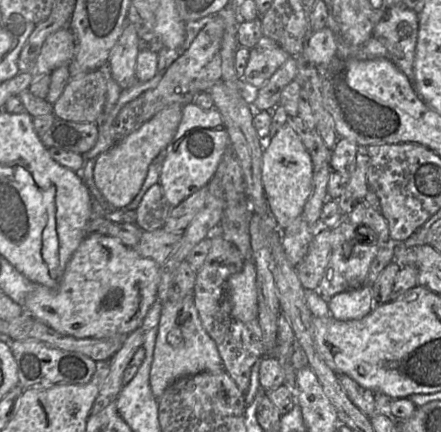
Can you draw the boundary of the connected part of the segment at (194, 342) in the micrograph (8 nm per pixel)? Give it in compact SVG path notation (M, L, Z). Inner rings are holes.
M194 295L181 301L168 300L163 304L150 370L150 387L160 399L167 387L178 378L201 372L219 373L224 370L216 343L203 328Z

